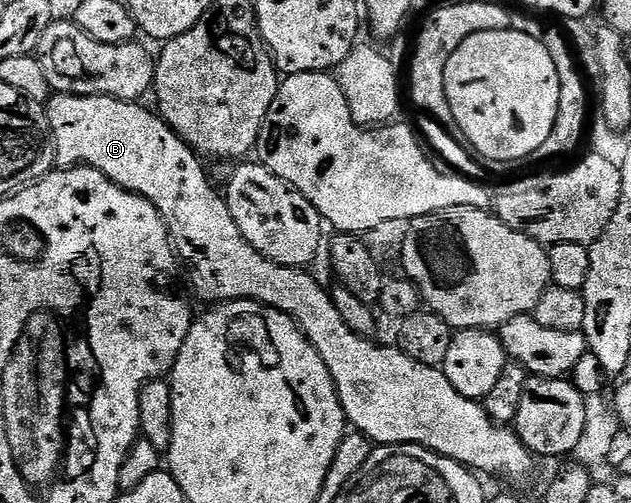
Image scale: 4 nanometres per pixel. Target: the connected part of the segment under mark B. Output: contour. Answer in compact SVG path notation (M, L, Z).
M61 93L51 94L48 102L45 104L46 116L50 122L50 137L54 140L54 154L56 163L59 168L64 167L81 167L83 165L96 169L100 173L104 173L104 177L111 179L116 185L120 185L124 190L136 193L140 197L144 197L148 201L152 201L152 205L156 205L156 209L162 215L162 220L166 223L166 228L170 234L170 242L173 243L175 252L183 264L190 263L190 267L194 272L191 273L190 279L194 282L194 287L198 290L198 295L202 299L207 299L210 305L219 303L229 303L231 299L251 299L257 303L265 303L266 306L276 309L280 313L284 313L288 318L293 319L302 332L306 334L307 341L316 349L316 353L320 353L320 357L328 365L328 373L332 373L332 381L338 390L340 403L346 414L346 422L355 432L361 433L370 438L370 442L375 445L393 445L396 443L414 443L417 447L426 447L429 451L435 451L438 455L448 457L452 461L462 463L470 468L475 473L486 475L499 475L502 479L522 479L534 467L536 462L535 456L522 444L522 438L518 435L517 430L511 429L509 426L503 425L501 422L495 421L486 411L485 406L479 400L469 399L464 397L454 388L452 381L448 381L448 377L437 367L429 367L428 365L420 365L416 361L412 361L412 357L408 357L404 352L399 351L397 346L381 347L378 343L373 343L373 338L357 335L352 329L348 329L348 325L344 321L344 317L340 317L340 309L336 309L334 300L329 290L325 291L316 280L309 274L309 270L300 267L280 267L273 263L270 259L265 259L256 249L252 249L252 245L248 245L248 241L240 233L240 229L236 225L236 221L232 217L232 213L228 209L223 192L218 191L210 184L210 179L206 176L206 171L202 168L203 160L198 152L194 151L178 134L172 130L169 125L162 120L162 116L150 111L146 107L141 107L143 104L138 101L128 99L117 99L111 95L63 95Z

